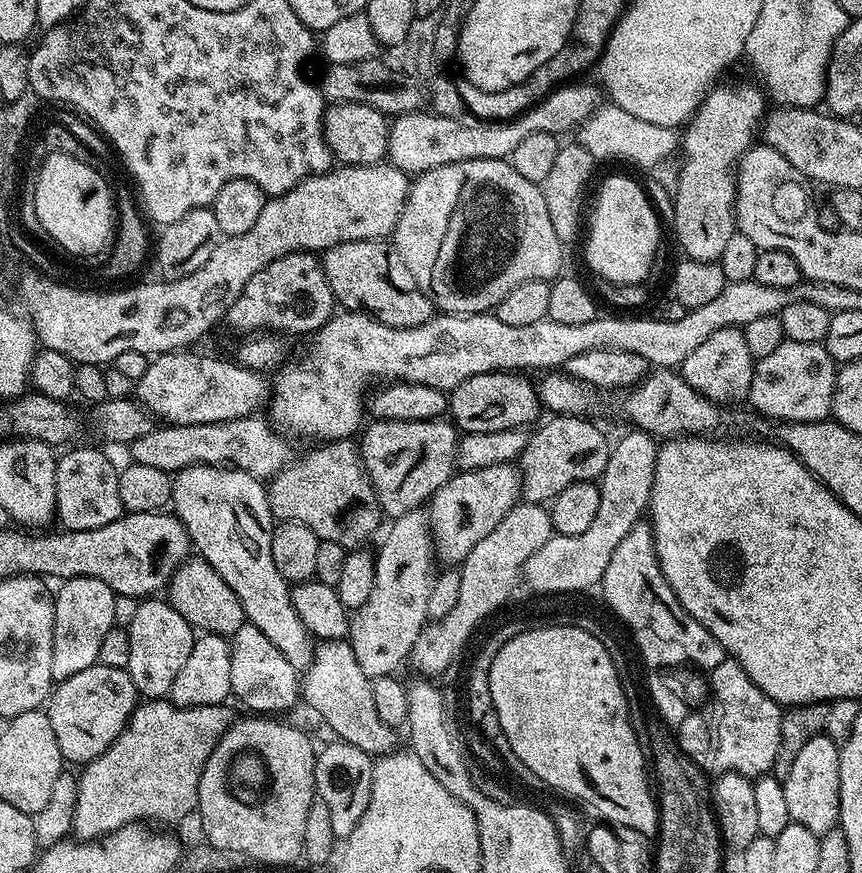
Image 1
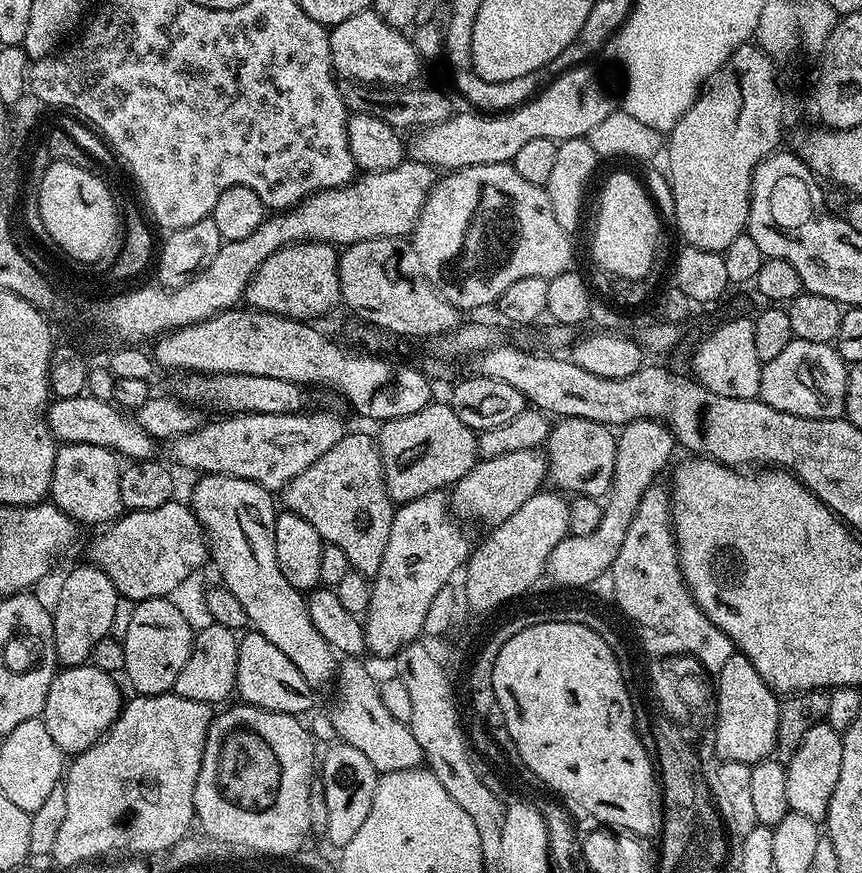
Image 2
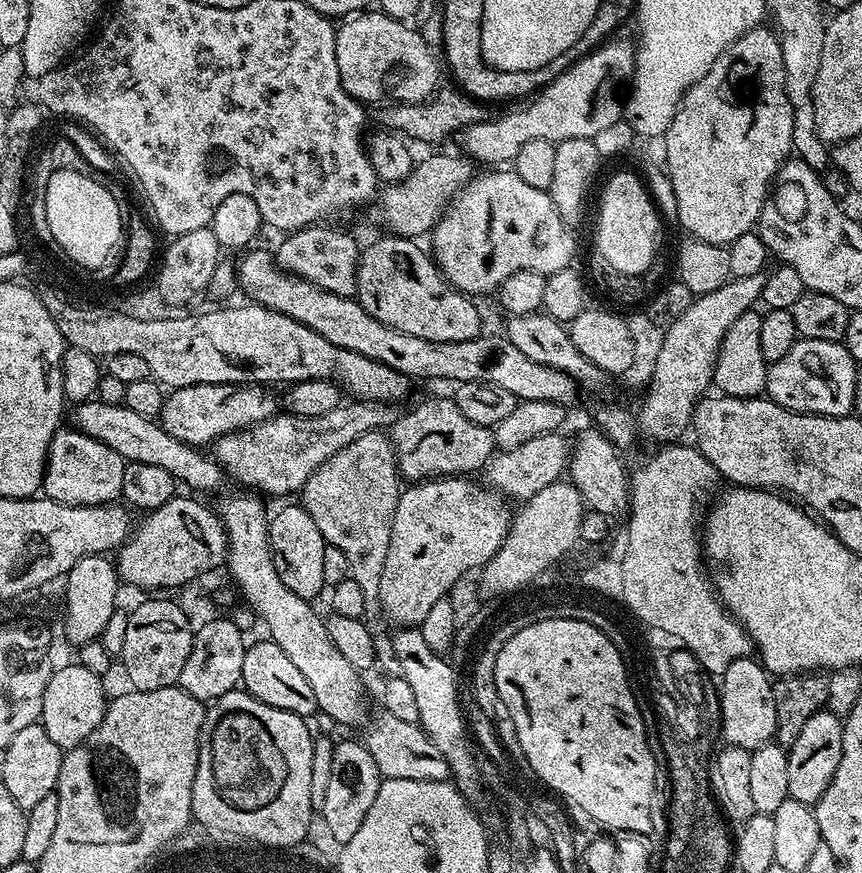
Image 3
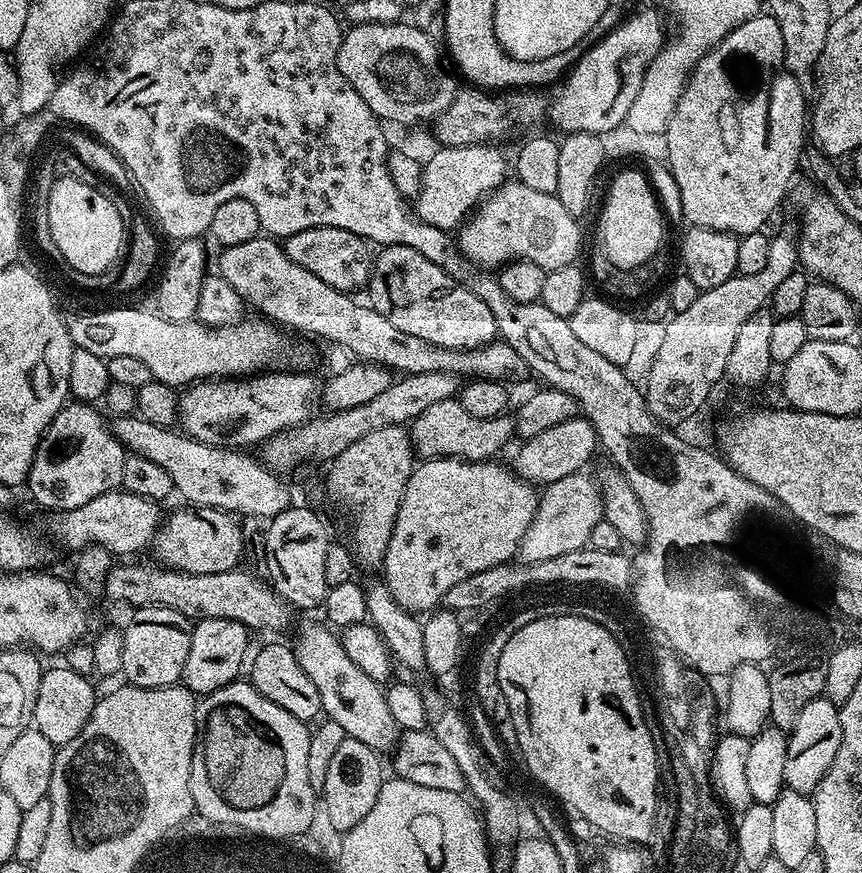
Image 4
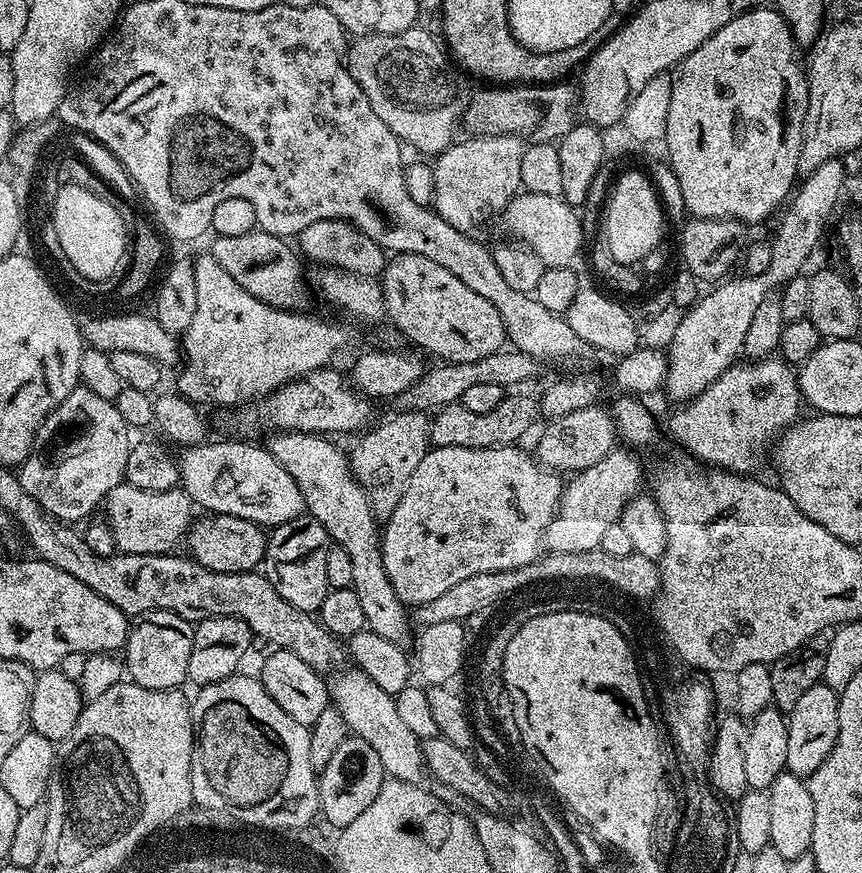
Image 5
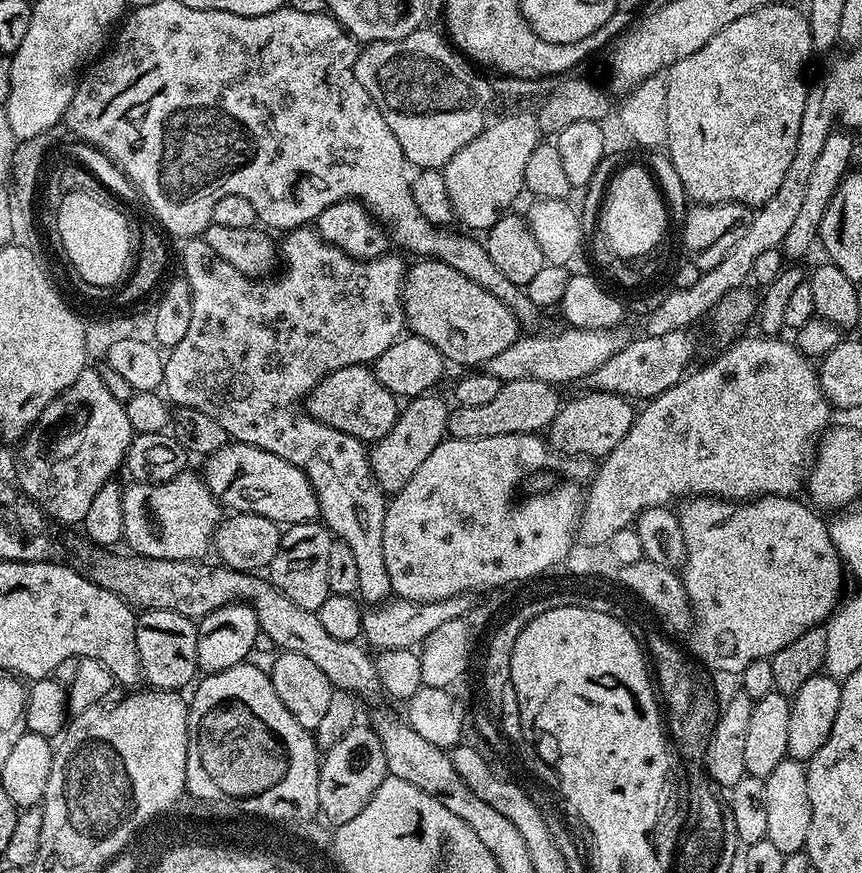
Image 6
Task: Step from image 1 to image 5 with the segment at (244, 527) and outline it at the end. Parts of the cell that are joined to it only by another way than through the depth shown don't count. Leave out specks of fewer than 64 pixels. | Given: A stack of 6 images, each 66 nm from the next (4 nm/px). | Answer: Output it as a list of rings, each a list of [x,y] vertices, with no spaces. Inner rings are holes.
[[[355,666],[349,668],[349,672],[346,672],[347,670],[332,672],[327,681],[331,707],[336,708],[342,714],[342,718],[346,718],[346,726],[351,735],[362,738],[362,742],[366,742],[376,751],[385,773],[391,779],[417,786],[427,785],[430,773],[424,764],[422,741],[403,724],[398,714],[396,697],[386,694],[382,686],[377,686],[371,678],[366,678],[366,674],[360,668]]]

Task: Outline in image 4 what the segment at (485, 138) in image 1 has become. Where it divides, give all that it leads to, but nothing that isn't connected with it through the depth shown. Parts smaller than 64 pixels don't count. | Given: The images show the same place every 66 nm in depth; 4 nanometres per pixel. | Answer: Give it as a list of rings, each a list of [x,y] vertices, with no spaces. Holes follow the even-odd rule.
[[[653,8],[634,13],[629,20],[625,19],[612,32],[606,33],[585,51],[584,57],[577,60],[571,71],[563,77],[559,85],[560,93],[556,101],[551,101],[547,115],[550,124],[552,120],[554,127],[561,128],[561,133],[601,134],[624,124],[650,62],[654,62],[666,43],[665,17]]]

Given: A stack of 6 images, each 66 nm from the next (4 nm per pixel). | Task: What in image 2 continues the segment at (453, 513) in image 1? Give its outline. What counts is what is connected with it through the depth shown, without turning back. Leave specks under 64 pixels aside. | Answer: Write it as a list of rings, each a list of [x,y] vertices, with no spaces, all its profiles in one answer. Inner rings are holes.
[[[514,450],[514,454],[498,454],[498,458],[477,459],[476,465],[451,489],[450,507],[461,521],[481,520],[487,526],[506,522],[526,498],[541,491],[548,474],[548,462],[543,451]]]

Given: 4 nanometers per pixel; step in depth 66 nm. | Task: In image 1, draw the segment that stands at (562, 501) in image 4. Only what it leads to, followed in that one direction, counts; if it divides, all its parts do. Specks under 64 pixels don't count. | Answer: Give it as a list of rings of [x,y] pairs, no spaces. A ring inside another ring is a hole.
[[[527,502],[514,505],[510,514],[506,514],[506,518],[502,518],[502,522],[498,522],[498,526],[494,526],[494,530],[490,530],[490,534],[486,534],[486,538],[482,538],[482,542],[478,542],[464,563],[459,565],[460,585],[454,610],[450,610],[446,618],[425,624],[422,634],[418,634],[418,642],[414,642],[410,657],[410,664],[420,671],[417,673],[436,678],[439,672],[446,671],[451,664],[453,666],[466,640],[479,629],[476,627],[480,620],[486,619],[507,602],[516,583],[521,583],[524,564],[530,554],[542,550],[553,534],[552,514],[545,505]]]

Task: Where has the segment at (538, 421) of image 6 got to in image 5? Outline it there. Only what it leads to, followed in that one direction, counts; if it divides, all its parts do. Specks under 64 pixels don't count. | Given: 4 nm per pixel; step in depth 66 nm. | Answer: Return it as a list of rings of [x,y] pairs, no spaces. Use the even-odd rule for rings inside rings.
[[[505,395],[502,402],[498,402],[498,406],[494,406],[494,410],[489,410],[486,414],[474,414],[474,410],[466,410],[466,406],[454,403],[448,404],[444,408],[439,409],[431,417],[430,420],[430,440],[435,447],[442,446],[470,446],[471,448],[489,448],[490,446],[498,446],[499,444],[516,444],[527,434],[532,428],[532,423],[538,420],[538,404],[535,399],[532,400],[528,396],[512,396]]]

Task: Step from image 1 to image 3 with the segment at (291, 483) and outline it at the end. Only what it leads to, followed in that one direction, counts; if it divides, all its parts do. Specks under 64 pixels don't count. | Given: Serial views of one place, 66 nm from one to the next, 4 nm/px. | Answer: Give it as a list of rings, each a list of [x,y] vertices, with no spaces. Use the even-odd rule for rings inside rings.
[[[377,430],[362,434],[362,438],[354,438],[350,446],[338,450],[334,458],[322,462],[310,478],[306,478],[303,488],[298,493],[301,508],[314,518],[314,526],[318,526],[318,534],[322,534],[325,545],[342,550],[348,563],[348,574],[351,580],[358,582],[362,589],[365,613],[380,612],[380,587],[382,586],[382,570],[386,567],[386,553],[390,550],[390,530],[394,526],[394,510],[398,506],[398,498],[402,491],[400,465],[396,462],[396,450],[391,439],[383,431]]]

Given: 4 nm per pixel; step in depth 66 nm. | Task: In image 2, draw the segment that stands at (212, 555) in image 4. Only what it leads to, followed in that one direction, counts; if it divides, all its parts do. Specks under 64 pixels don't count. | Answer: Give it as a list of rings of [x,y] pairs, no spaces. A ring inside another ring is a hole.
[[[176,498],[166,506],[158,506],[158,510],[125,511],[101,532],[104,533],[94,537],[88,548],[87,563],[102,570],[102,574],[114,582],[117,593],[133,602],[159,596],[168,598],[174,586],[210,560],[204,527],[191,507],[187,503],[179,504]]]

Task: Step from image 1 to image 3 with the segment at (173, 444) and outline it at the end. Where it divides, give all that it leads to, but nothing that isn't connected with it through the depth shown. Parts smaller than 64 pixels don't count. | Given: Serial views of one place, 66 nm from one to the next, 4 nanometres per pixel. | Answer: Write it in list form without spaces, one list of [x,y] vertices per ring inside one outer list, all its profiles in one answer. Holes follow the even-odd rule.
[[[341,402],[336,408],[317,417],[277,414],[271,420],[263,420],[261,424],[255,424],[218,438],[211,445],[210,455],[231,479],[233,476],[240,483],[250,487],[247,489],[257,490],[265,497],[288,496],[291,492],[292,495],[299,493],[306,478],[310,478],[310,474],[314,474],[314,470],[318,470],[318,466],[322,466],[322,462],[334,458],[334,454],[338,454],[338,450],[350,446],[350,442],[354,442],[354,438],[362,438],[362,434],[391,429],[392,423],[396,421],[398,415],[397,409],[390,404],[348,403],[352,404]]]

